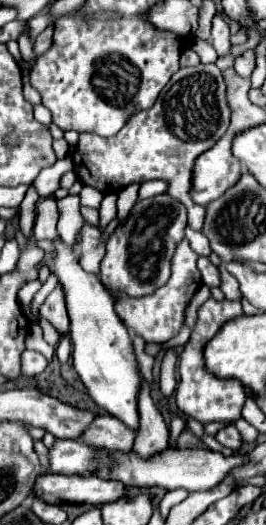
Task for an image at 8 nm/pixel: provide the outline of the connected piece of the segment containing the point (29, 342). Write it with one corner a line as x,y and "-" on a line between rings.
38,323
31,324
29,327
25,346
27,349
42,353
48,362
52,361
55,349
44,340
42,329

